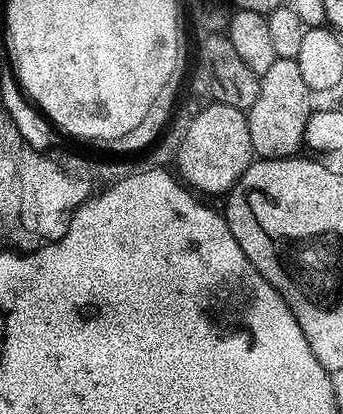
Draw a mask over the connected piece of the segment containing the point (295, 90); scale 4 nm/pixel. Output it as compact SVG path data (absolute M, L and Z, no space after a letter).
M275 59L269 70L265 71L259 77L260 92L257 94L257 100L253 102L251 108L246 109L245 115L247 125L249 126L249 142L251 151L256 157L265 160L285 160L296 155L295 152L300 147L304 147L306 138L306 124L309 122L313 106L312 90L305 84L304 76L301 74L301 68L296 59Z

